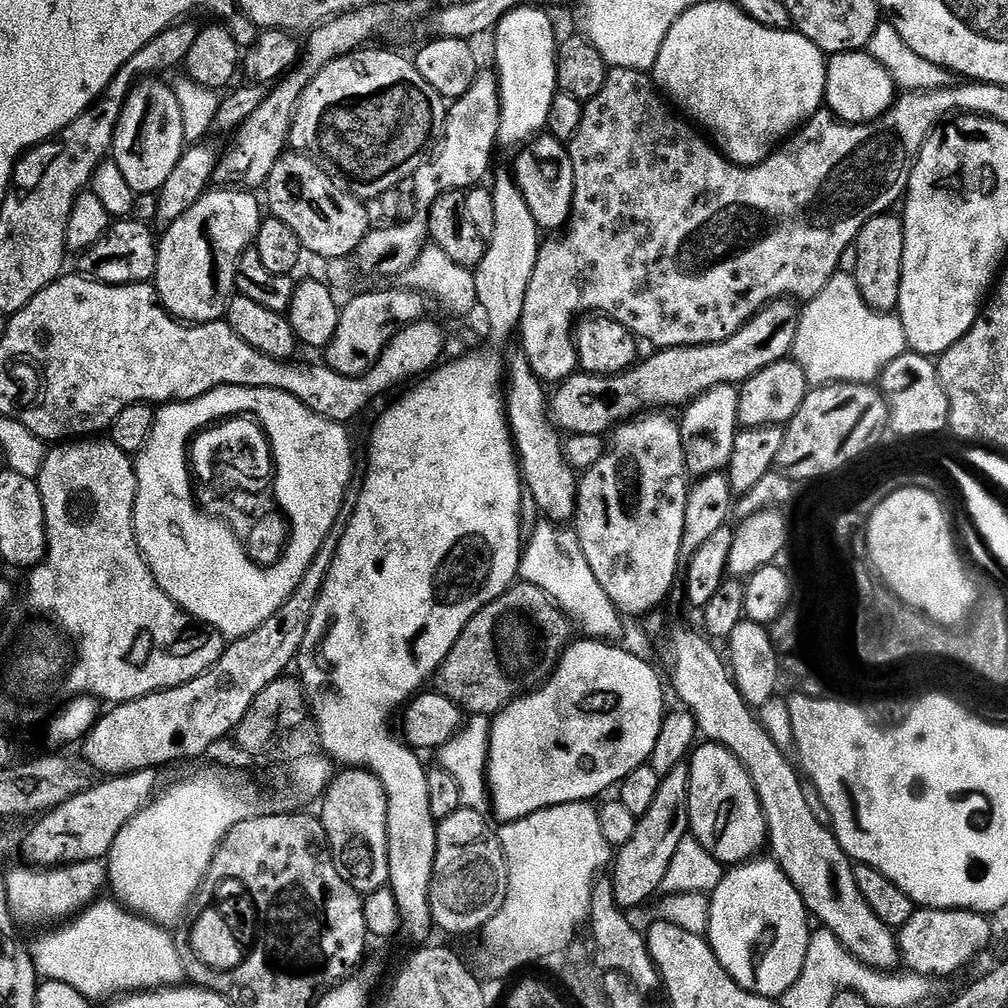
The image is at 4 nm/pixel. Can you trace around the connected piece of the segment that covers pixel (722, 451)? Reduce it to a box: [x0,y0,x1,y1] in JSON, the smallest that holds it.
[682,384,740,477]

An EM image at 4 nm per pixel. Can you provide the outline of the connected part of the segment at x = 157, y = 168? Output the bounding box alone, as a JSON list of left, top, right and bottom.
[111,78,186,194]

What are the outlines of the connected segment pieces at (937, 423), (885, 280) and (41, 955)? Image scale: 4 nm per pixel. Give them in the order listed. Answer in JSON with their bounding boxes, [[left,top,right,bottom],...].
[[880,350,949,439],[856,214,904,312],[31,899,184,1002]]

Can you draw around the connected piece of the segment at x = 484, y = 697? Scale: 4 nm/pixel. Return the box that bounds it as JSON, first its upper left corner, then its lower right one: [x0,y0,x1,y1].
[435,582,573,717]

